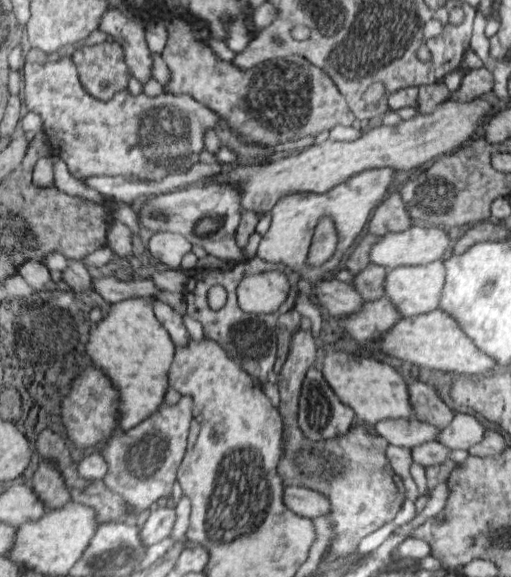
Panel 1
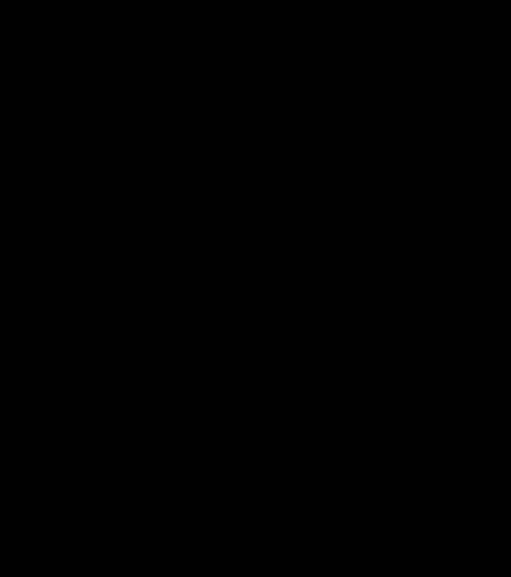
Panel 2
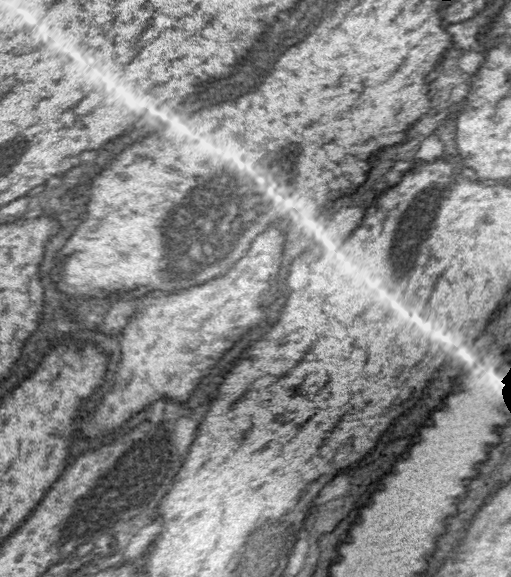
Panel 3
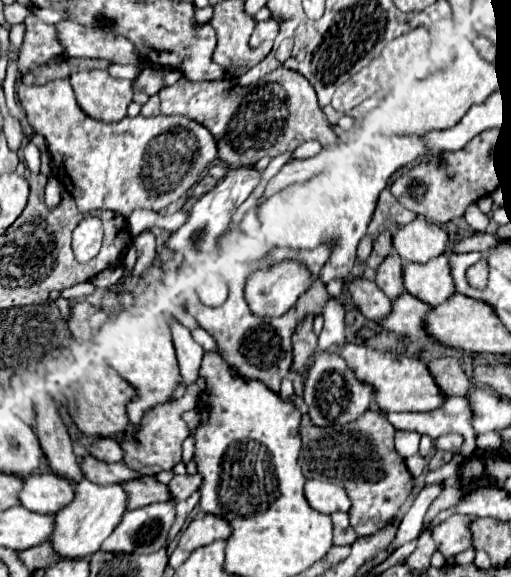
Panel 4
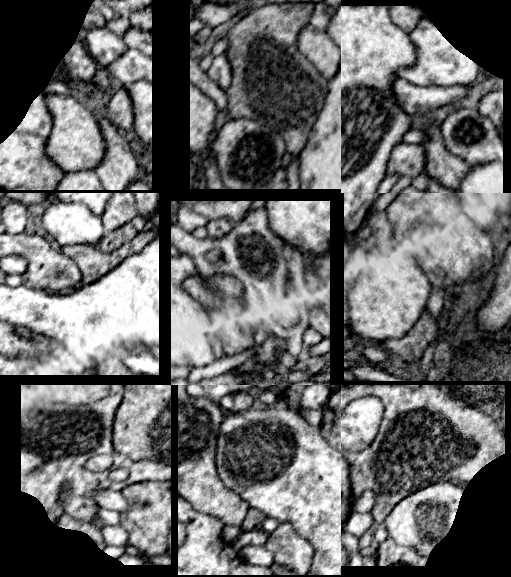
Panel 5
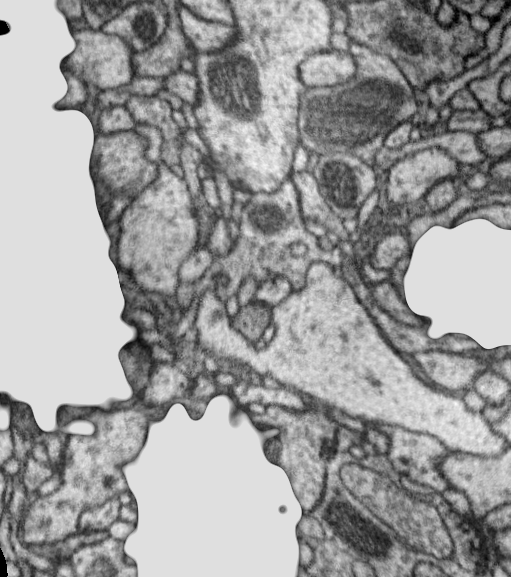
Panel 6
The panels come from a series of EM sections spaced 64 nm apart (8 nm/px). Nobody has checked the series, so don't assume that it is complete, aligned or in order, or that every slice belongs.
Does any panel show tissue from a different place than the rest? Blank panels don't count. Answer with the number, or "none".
3

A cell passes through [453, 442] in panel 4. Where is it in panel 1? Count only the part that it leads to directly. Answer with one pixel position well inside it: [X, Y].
[433, 453]

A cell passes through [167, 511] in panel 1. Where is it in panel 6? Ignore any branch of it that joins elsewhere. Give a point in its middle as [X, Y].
[184, 83]

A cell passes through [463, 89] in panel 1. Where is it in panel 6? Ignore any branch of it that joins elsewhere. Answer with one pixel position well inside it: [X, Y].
[502, 517]

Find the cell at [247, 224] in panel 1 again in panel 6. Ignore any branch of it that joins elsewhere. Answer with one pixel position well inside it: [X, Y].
[253, 320]

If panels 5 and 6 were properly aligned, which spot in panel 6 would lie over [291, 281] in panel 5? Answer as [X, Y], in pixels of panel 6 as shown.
[229, 218]

